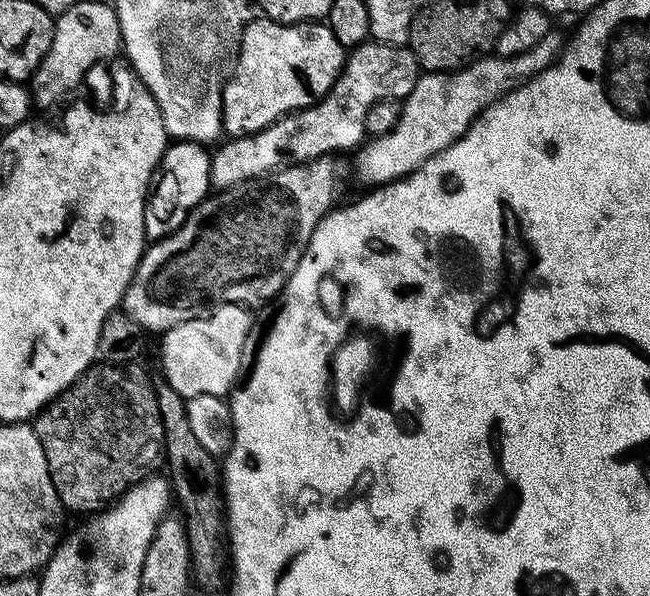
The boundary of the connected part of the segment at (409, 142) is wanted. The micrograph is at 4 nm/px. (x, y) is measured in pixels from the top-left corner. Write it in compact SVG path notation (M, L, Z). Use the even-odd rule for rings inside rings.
M549 30L542 42L534 42L534 46L522 54L489 54L454 72L424 72L413 92L402 100L396 125L386 134L373 136L359 145L355 155L356 172L361 182L368 184L364 186L379 186L408 176L434 154L446 150L459 136L466 134L483 108L489 108L495 100L549 68L564 51L565 43L566 36Z

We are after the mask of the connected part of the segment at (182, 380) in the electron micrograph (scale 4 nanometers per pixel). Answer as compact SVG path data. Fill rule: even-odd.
M218 304L207 314L182 322L163 333L161 340L164 341L160 344L163 379L185 398L202 394L227 397L241 375L244 343L252 332L252 316L248 312L251 311L242 304Z

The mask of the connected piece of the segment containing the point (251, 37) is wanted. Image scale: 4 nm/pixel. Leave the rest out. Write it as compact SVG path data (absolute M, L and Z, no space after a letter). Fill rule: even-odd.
M249 19L245 23L244 33L240 36L240 52L228 79L224 81L222 122L223 135L228 138L254 135L288 113L318 103L334 86L343 70L346 50L338 42L338 38L334 38L327 23L280 24L276 20L259 19Z

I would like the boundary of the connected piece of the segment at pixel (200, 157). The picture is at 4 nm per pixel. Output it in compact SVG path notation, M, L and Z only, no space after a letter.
M191 140L169 143L148 186L148 201L144 204L145 237L149 241L161 240L163 236L178 230L192 209L197 208L201 200L209 195L210 178L210 152L205 145L194 144Z

